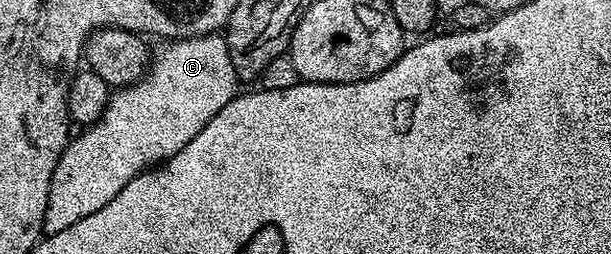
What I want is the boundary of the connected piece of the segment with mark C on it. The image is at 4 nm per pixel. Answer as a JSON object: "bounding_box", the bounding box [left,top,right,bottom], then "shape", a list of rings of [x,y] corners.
{"bounding_box":[43,34,239,235],"shape":[[[224,34],[174,39],[162,47],[165,48],[158,55],[156,52],[152,56],[145,74],[135,83],[116,88],[110,94],[109,103],[102,115],[86,126],[81,131],[82,135],[74,134],[65,146],[65,151],[59,157],[59,165],[55,165],[55,173],[51,177],[43,228],[45,235],[71,229],[75,221],[83,221],[83,217],[91,217],[91,213],[103,209],[103,205],[112,201],[119,189],[127,185],[127,181],[175,157],[175,153],[179,153],[187,141],[195,141],[199,129],[203,129],[203,125],[207,125],[207,121],[211,121],[211,117],[215,117],[223,105],[227,105],[239,94],[239,80],[235,65],[231,65],[231,53],[227,49]]]}

